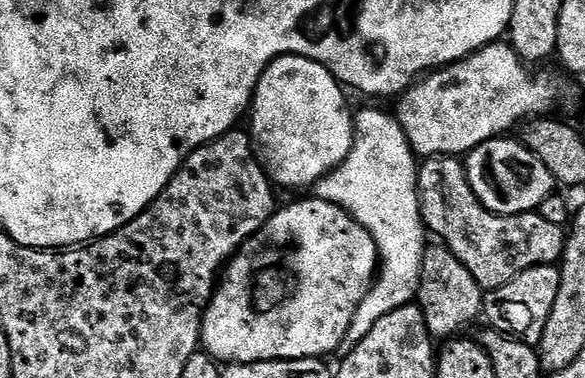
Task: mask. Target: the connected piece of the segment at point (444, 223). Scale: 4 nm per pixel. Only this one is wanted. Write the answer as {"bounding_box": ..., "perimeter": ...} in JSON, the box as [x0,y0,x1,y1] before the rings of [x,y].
{"bounding_box":[418,157,567,292],"perimeter":[[[430,157],[419,166],[418,200],[429,234],[442,238],[441,246],[447,247],[476,277],[483,292],[508,285],[512,277],[520,277],[533,267],[557,264],[566,247],[567,232],[536,213],[497,215],[483,207],[472,193],[463,160],[458,157]]]}

